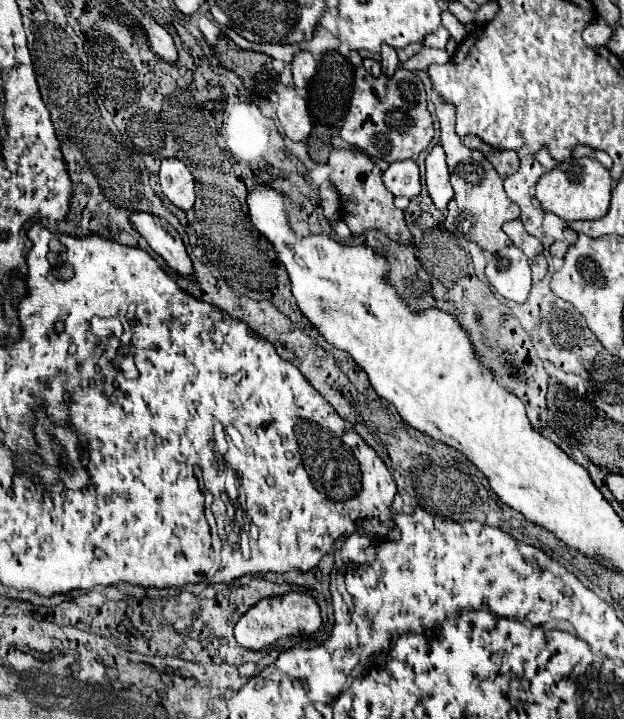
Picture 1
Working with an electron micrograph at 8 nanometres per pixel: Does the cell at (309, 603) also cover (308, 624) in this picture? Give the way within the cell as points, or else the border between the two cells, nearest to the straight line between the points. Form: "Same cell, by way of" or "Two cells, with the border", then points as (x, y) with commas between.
Same cell, by way of (312, 615)

